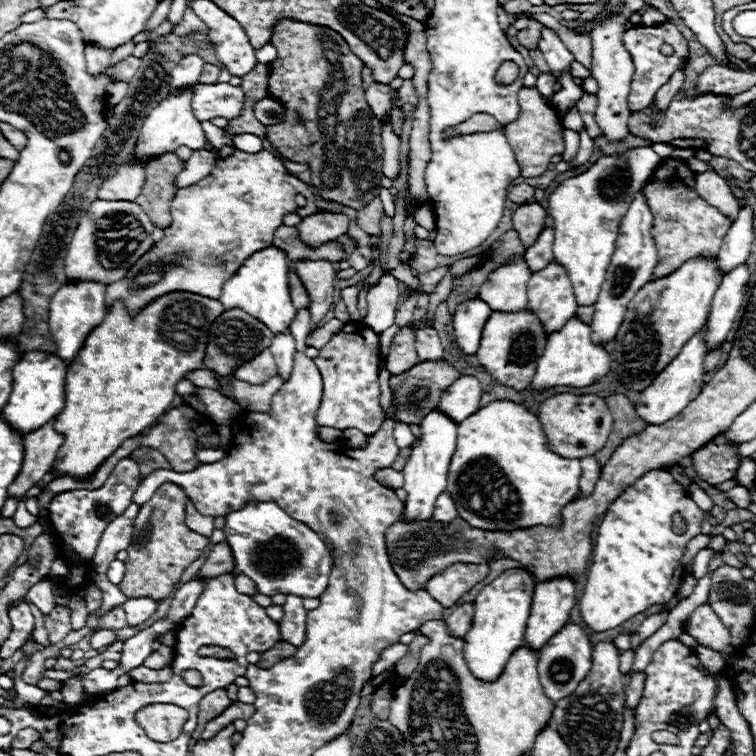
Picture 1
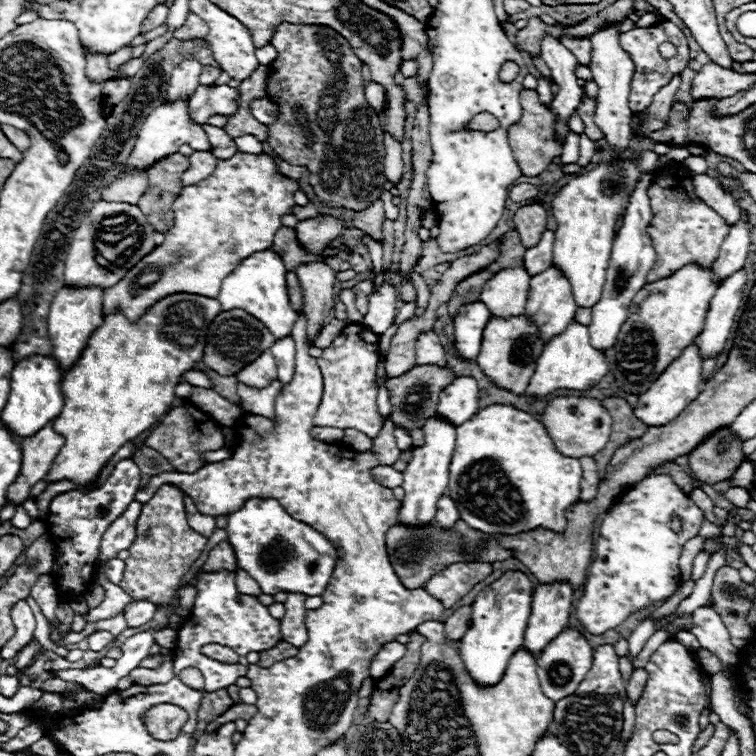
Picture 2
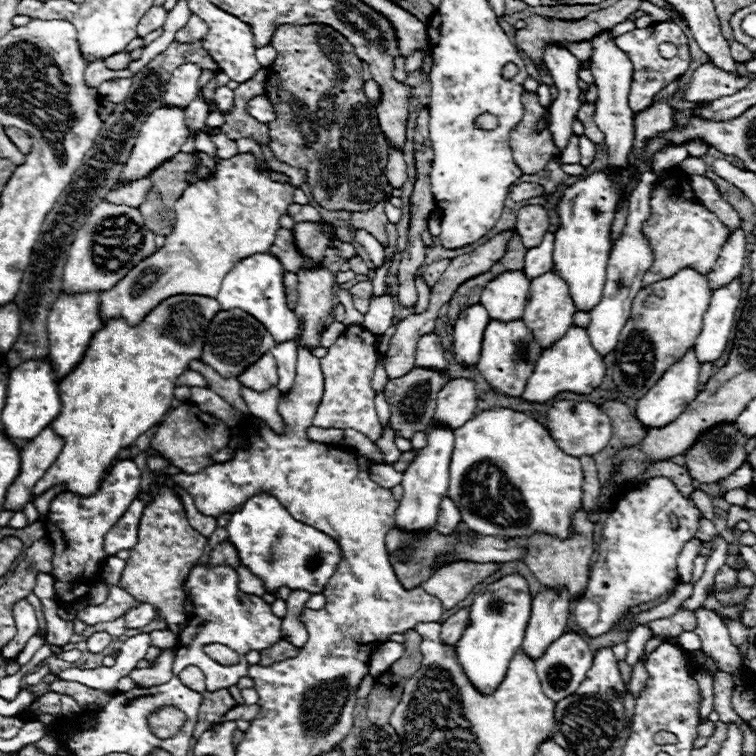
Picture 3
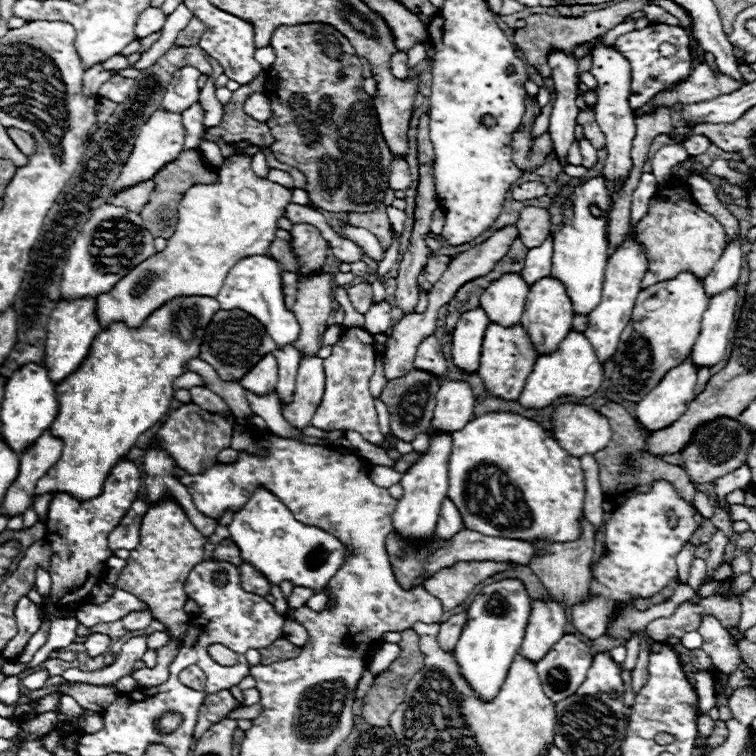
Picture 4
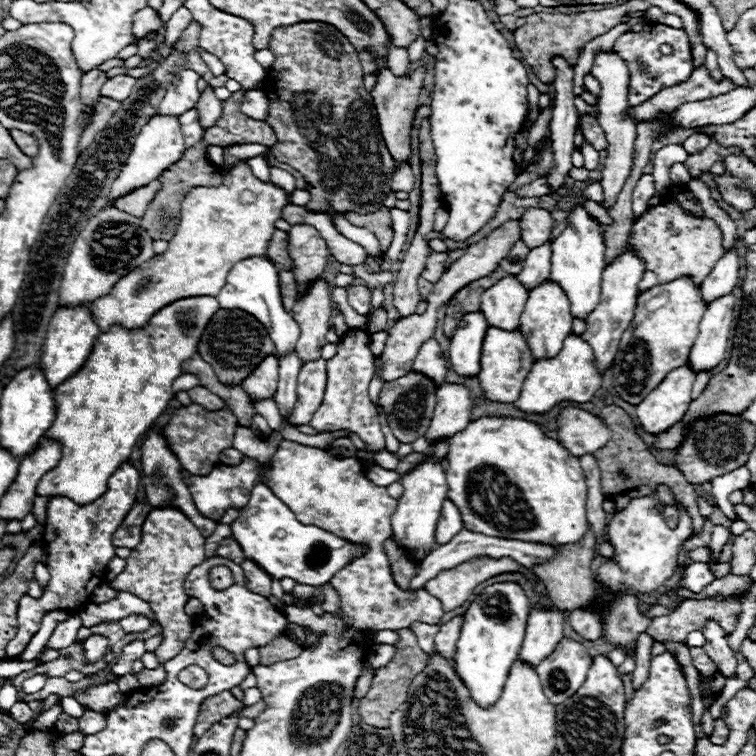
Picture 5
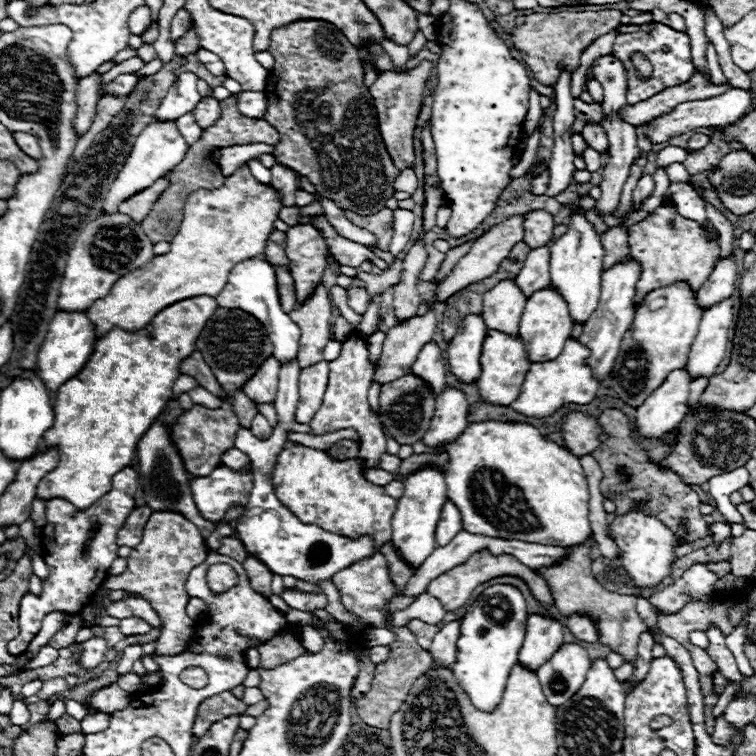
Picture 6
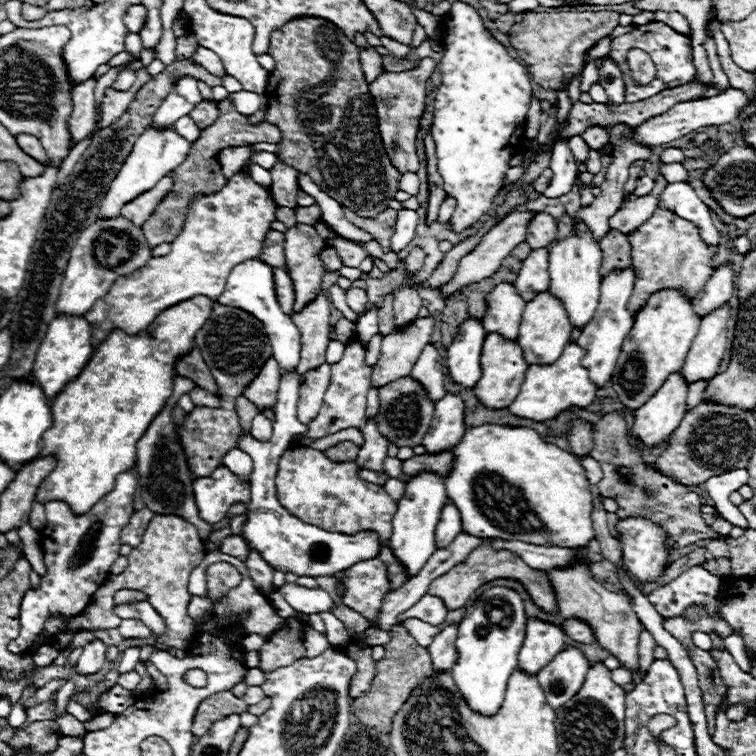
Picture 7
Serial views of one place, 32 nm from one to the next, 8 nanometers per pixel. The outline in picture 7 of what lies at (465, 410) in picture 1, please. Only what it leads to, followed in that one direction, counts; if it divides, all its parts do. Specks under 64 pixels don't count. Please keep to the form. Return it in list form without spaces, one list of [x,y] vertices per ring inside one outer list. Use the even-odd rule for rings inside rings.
[[[446,392],[444,398],[436,402],[432,426],[424,436],[424,448],[432,454],[444,452],[460,442],[464,430],[464,400],[458,394]]]

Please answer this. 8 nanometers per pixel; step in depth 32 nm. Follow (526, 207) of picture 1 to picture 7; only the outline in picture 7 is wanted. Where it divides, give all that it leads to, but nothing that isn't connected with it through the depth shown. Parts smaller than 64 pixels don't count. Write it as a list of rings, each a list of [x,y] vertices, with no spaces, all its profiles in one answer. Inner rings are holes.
[[[536,212],[528,222],[526,242],[532,250],[546,248],[552,240],[556,240],[556,220],[546,212]]]

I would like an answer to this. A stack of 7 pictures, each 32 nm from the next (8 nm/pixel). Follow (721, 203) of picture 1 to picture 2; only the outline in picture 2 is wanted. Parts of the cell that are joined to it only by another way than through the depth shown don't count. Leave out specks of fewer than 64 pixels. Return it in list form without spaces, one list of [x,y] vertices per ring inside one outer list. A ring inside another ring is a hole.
[[[708,174],[694,176],[694,190],[696,196],[702,198],[710,208],[714,208],[728,224],[736,224],[740,218],[740,208],[732,194],[722,188],[720,180]]]

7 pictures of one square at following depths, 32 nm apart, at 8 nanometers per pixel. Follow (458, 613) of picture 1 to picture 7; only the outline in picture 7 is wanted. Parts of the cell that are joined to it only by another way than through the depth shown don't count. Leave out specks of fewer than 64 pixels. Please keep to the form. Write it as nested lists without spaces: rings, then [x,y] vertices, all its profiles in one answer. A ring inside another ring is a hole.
[[[450,624],[436,634],[432,644],[428,646],[434,670],[450,670],[458,658],[456,652],[456,638],[458,638],[458,624]]]

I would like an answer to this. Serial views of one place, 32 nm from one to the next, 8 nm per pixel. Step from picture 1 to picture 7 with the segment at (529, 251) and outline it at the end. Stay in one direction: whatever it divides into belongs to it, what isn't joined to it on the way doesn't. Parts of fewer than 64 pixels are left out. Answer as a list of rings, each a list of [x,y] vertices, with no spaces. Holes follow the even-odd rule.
[[[538,248],[528,254],[524,266],[518,272],[514,282],[518,294],[528,302],[536,296],[536,292],[544,292],[550,284],[548,274],[548,248]]]

